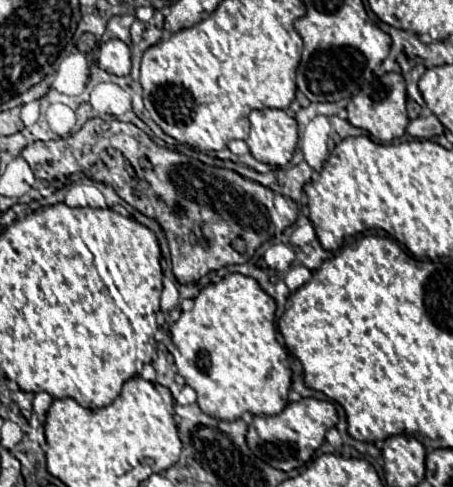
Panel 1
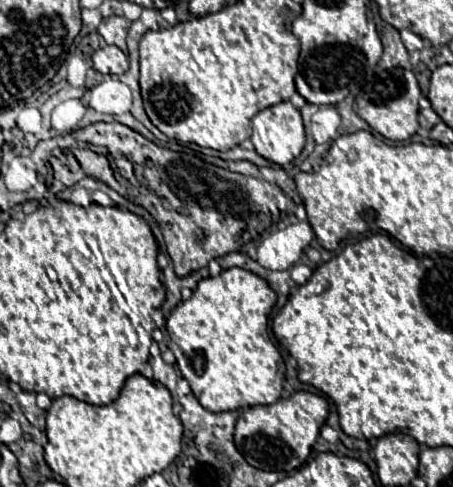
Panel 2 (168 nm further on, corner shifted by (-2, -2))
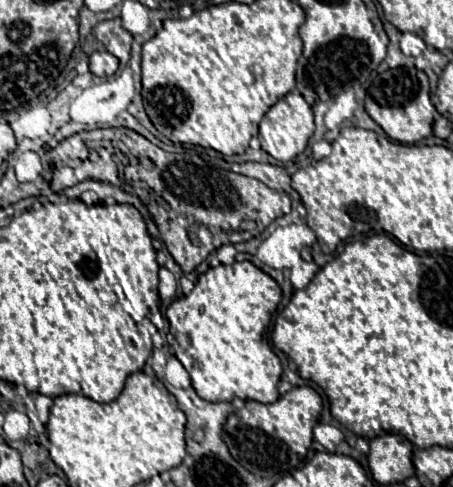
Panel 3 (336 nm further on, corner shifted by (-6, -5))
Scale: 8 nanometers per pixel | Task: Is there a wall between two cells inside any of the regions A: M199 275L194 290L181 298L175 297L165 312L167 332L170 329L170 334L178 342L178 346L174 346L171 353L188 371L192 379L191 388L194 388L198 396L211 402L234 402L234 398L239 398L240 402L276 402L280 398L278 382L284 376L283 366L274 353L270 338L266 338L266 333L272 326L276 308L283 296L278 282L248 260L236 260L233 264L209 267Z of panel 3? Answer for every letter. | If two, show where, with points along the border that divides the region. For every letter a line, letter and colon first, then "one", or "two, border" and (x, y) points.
A: one

